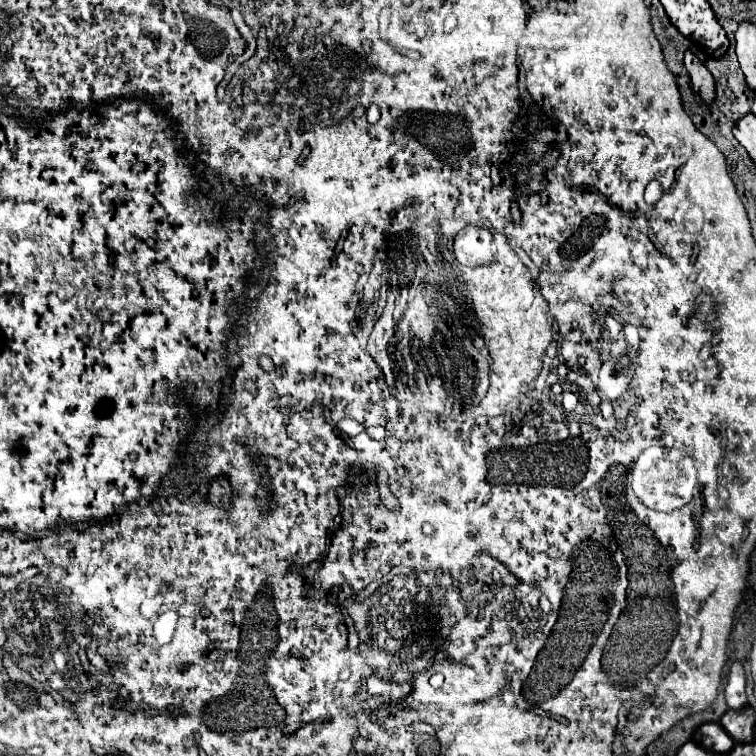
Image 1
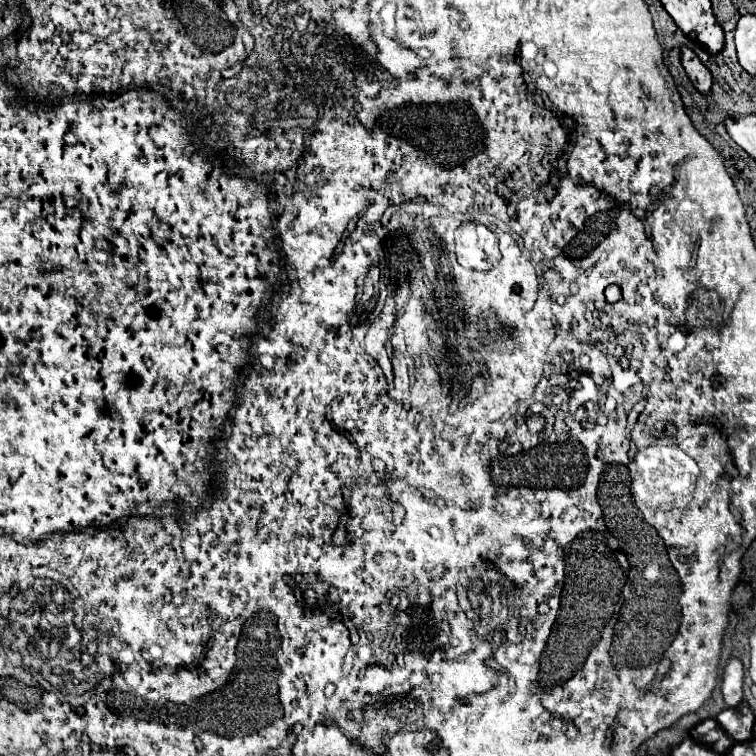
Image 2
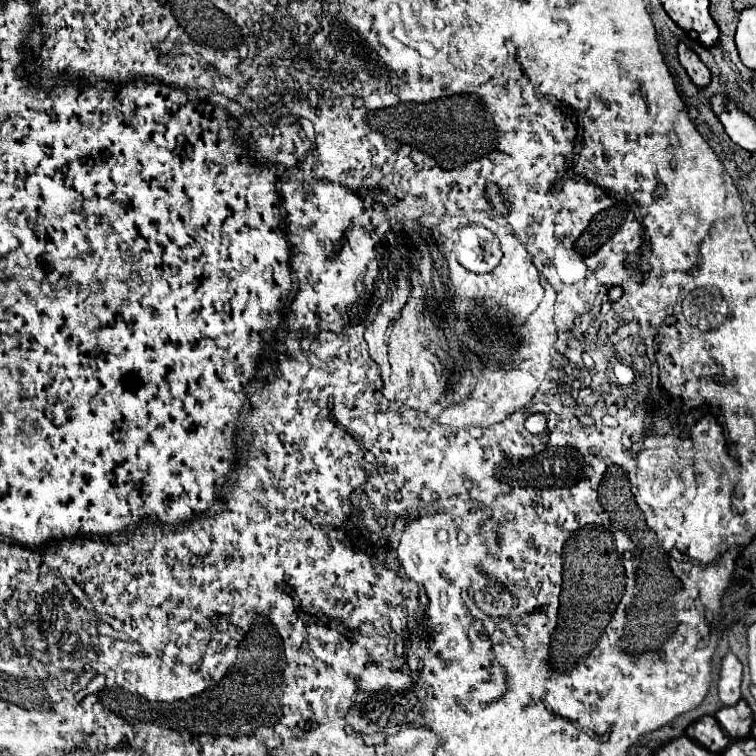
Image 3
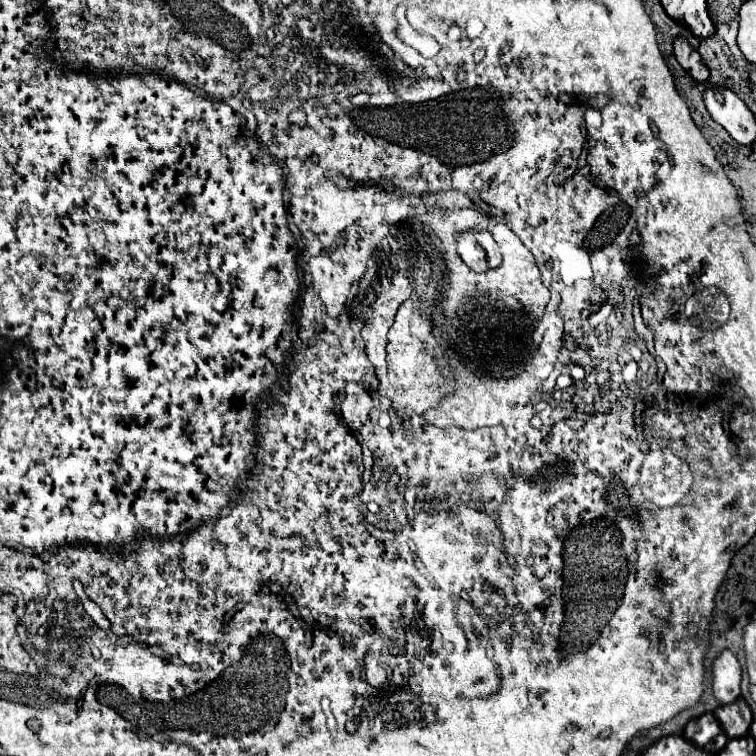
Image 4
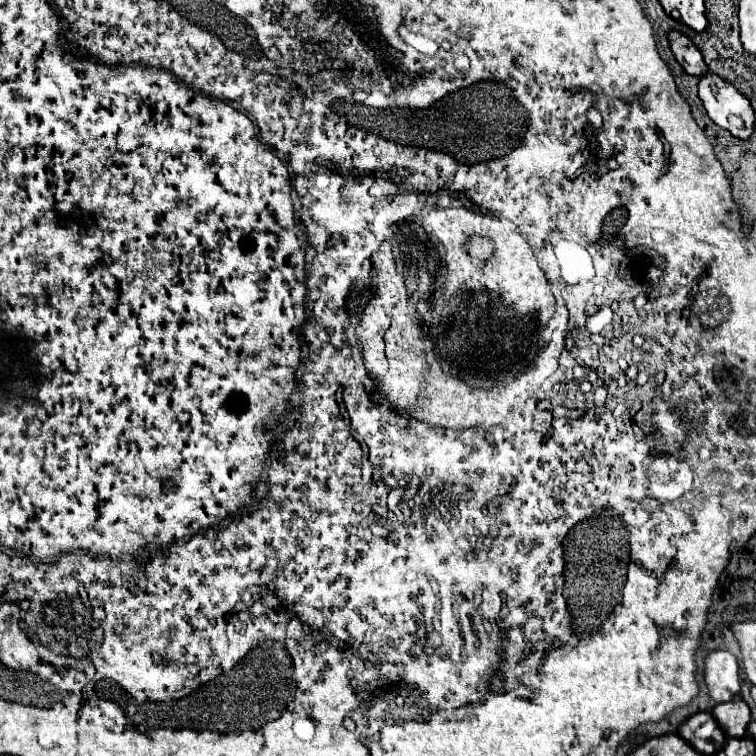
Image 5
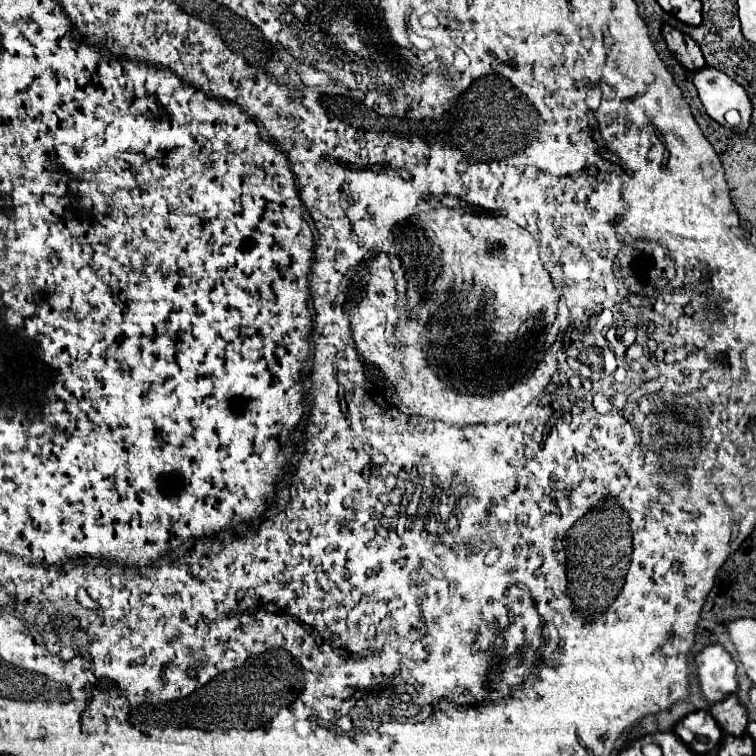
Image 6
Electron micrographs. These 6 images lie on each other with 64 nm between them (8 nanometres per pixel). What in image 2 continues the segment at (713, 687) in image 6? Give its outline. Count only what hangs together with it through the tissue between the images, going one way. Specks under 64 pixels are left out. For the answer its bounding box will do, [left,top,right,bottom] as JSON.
[722,656,744,706]

